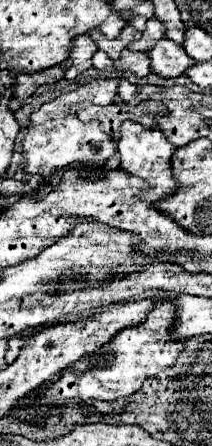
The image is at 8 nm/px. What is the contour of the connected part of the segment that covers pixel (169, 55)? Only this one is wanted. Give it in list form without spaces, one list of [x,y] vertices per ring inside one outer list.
[[[159,39],[157,45],[149,51],[151,71],[161,77],[179,77],[183,75],[195,61],[185,53],[183,45],[177,45],[169,39]]]

